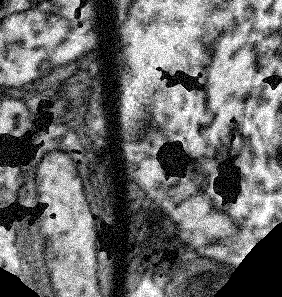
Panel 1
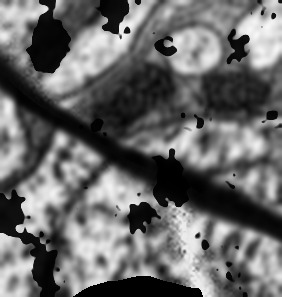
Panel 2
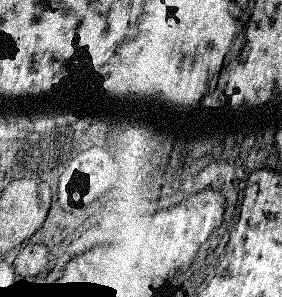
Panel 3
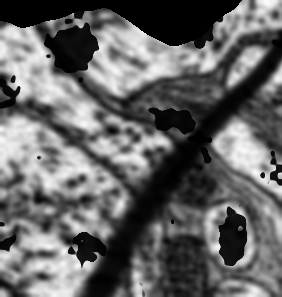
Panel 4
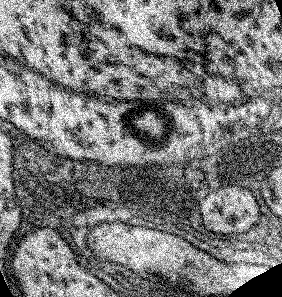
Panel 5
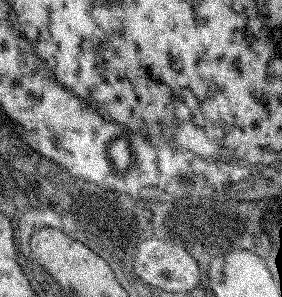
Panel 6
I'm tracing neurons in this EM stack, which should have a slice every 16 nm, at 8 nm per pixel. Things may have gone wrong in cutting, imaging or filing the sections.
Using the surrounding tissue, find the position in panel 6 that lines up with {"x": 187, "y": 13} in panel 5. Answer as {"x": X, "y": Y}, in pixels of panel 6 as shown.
{"x": 207, "y": 55}

